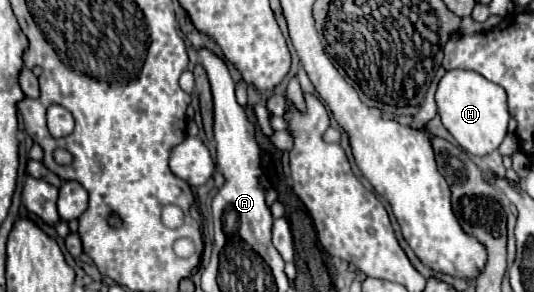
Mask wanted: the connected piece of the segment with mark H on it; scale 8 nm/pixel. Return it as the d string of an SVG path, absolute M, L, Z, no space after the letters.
M461 69L447 71L437 87L437 109L445 129L471 155L489 155L497 151L507 137L509 111L505 91L499 85L485 81L485 77L481 77L479 73Z

